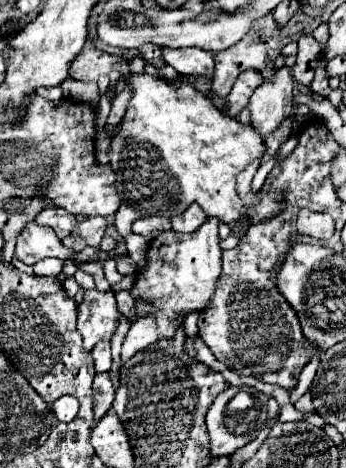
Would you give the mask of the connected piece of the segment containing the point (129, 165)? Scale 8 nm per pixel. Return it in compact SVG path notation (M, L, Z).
M85 49L71 63L69 75L77 81L99 81L99 77L105 77L111 71L119 71L119 75L125 79L127 87L131 89L131 99L129 99L125 117L121 121L119 133L115 133L111 137L109 165L113 167L115 175L117 175L115 187L117 187L117 193L121 195L121 207L115 213L113 225L119 231L119 235L125 239L127 251L133 261L139 263L149 249L148 239L133 233L133 229L131 229L131 225L139 217L149 217L149 215L173 217L173 215L179 215L187 205L197 203L211 217L217 217L225 223L239 221L241 225L245 225L247 217L251 217L253 221L261 221L261 219L277 215L283 209L281 193L273 191L273 193L257 195L251 191L251 179L257 173L259 157L263 155L263 149L265 149L263 139L253 131L251 125L241 125L239 121L225 117L211 103L211 99L205 93L195 91L195 87L189 83L175 85L169 79L153 77L145 71L133 73L129 65L131 65L131 61L125 57L111 55L111 53L97 51L97 49Z

